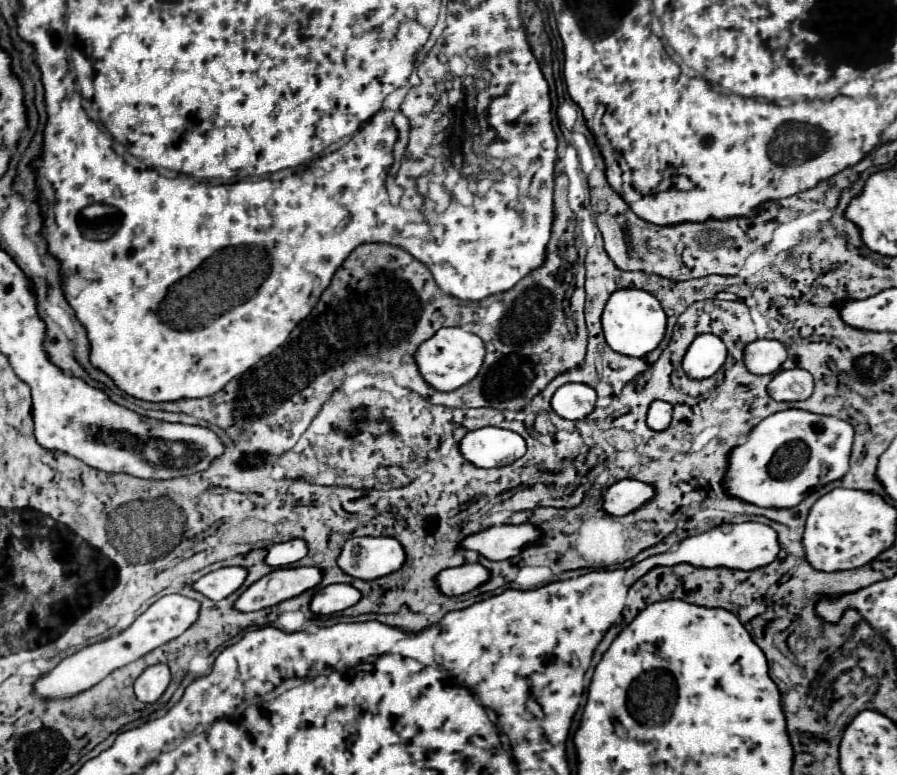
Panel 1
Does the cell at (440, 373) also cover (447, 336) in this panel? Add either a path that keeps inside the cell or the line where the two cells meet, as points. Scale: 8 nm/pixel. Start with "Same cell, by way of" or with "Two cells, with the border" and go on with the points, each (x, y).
Same cell, by way of (440, 369), (454, 345)

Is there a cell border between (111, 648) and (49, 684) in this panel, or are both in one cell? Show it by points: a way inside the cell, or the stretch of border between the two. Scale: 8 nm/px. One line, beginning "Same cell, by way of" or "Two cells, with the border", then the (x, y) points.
Same cell, by way of (81, 668)

